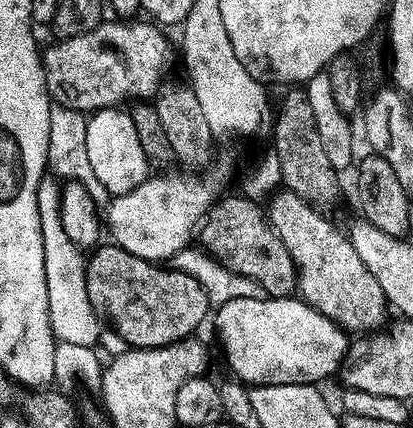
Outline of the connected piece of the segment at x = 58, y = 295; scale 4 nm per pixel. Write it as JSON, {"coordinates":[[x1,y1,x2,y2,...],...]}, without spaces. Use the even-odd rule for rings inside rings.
{"coordinates":[[46,178,39,182,37,205,39,206,39,222,43,234,43,250,45,251,49,321,56,341,91,348,98,343,99,334,103,328,87,298,85,260,83,256,80,256,82,253,79,248,73,244,63,230,63,223,60,221,60,200,61,188,56,179]]}

